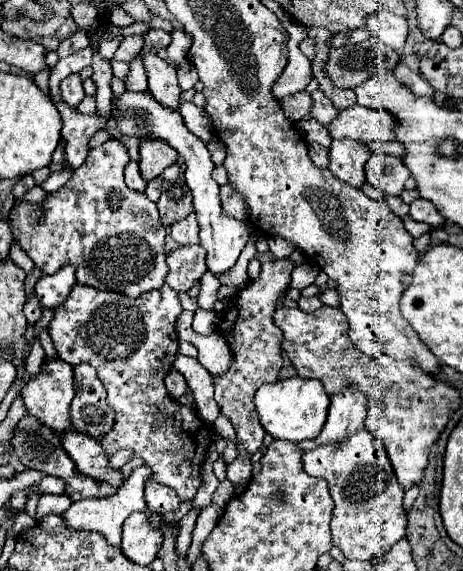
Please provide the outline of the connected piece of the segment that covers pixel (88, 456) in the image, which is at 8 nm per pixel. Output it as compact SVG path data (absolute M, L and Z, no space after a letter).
M69 428L69 432L63 432L61 436L61 444L83 474L107 482L111 486L123 484L121 472L107 468L107 454L95 438Z

